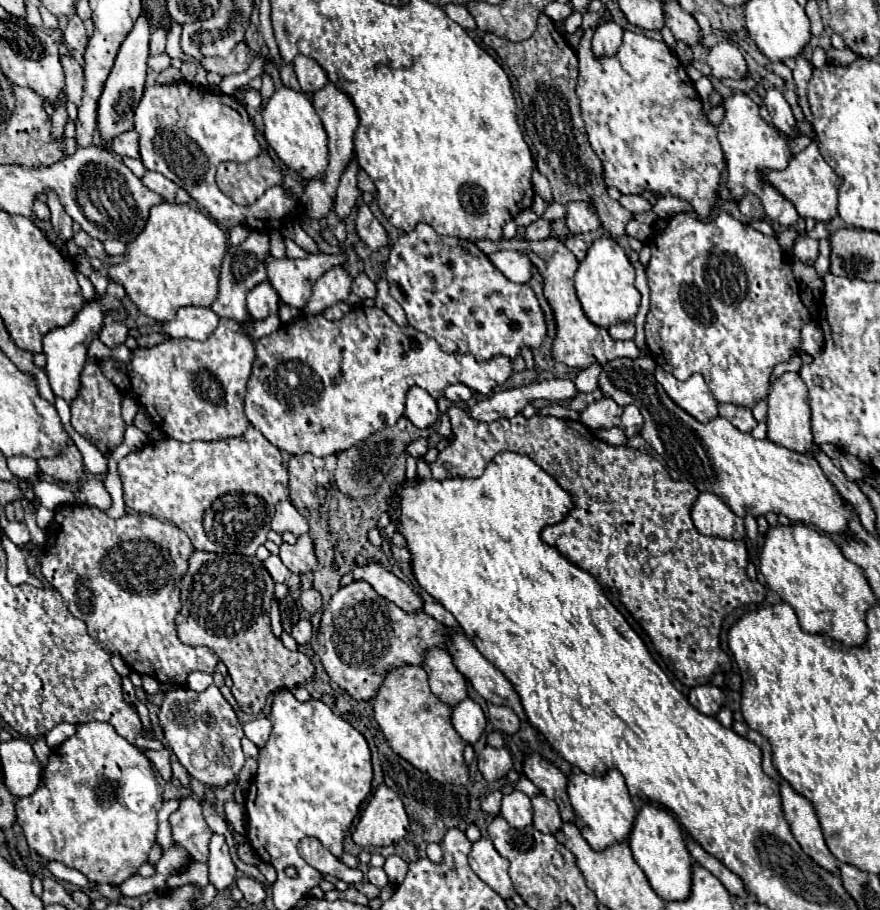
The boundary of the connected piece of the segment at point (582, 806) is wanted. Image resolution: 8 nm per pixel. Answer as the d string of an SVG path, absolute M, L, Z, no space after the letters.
M608 768L606 774L602 776L584 774L584 772L572 774L568 778L568 798L576 814L574 824L578 826L578 830L594 850L604 850L628 838L636 816L636 806L632 804L624 778L616 768Z

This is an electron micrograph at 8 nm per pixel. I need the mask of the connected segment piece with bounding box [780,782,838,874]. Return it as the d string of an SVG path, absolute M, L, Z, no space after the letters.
M788 782L780 784L780 792L782 792L782 810L784 816L792 828L794 838L798 840L798 844L802 846L802 850L824 870L836 874L838 872L838 860L832 856L832 852L828 850L824 836L822 836L822 828L818 824L816 812L812 808L812 804L796 794Z

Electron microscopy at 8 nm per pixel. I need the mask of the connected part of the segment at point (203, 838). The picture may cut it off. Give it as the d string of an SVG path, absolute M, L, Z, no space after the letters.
M182 798L180 808L170 816L170 824L172 840L186 848L192 860L208 860L208 842L212 830L202 816L202 806L194 798Z

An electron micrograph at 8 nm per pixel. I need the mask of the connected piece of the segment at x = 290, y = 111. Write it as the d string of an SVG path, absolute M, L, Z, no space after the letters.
M288 86L276 88L274 94L268 98L268 102L264 104L262 124L264 124L264 136L268 144L274 148L278 158L288 168L294 168L306 180L324 174L328 164L326 132L312 102L302 92L296 92Z

